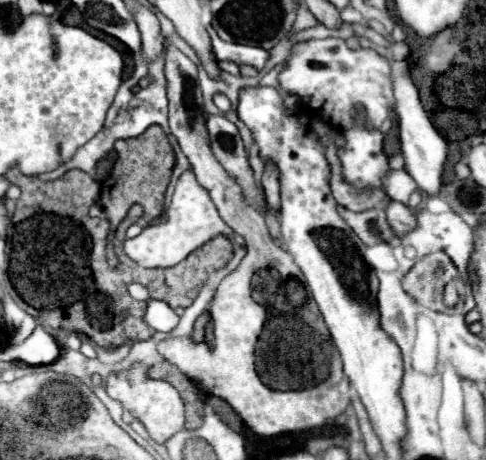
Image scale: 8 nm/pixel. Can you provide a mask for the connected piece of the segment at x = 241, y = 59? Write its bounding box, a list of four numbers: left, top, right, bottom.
[208,27,270,71]

